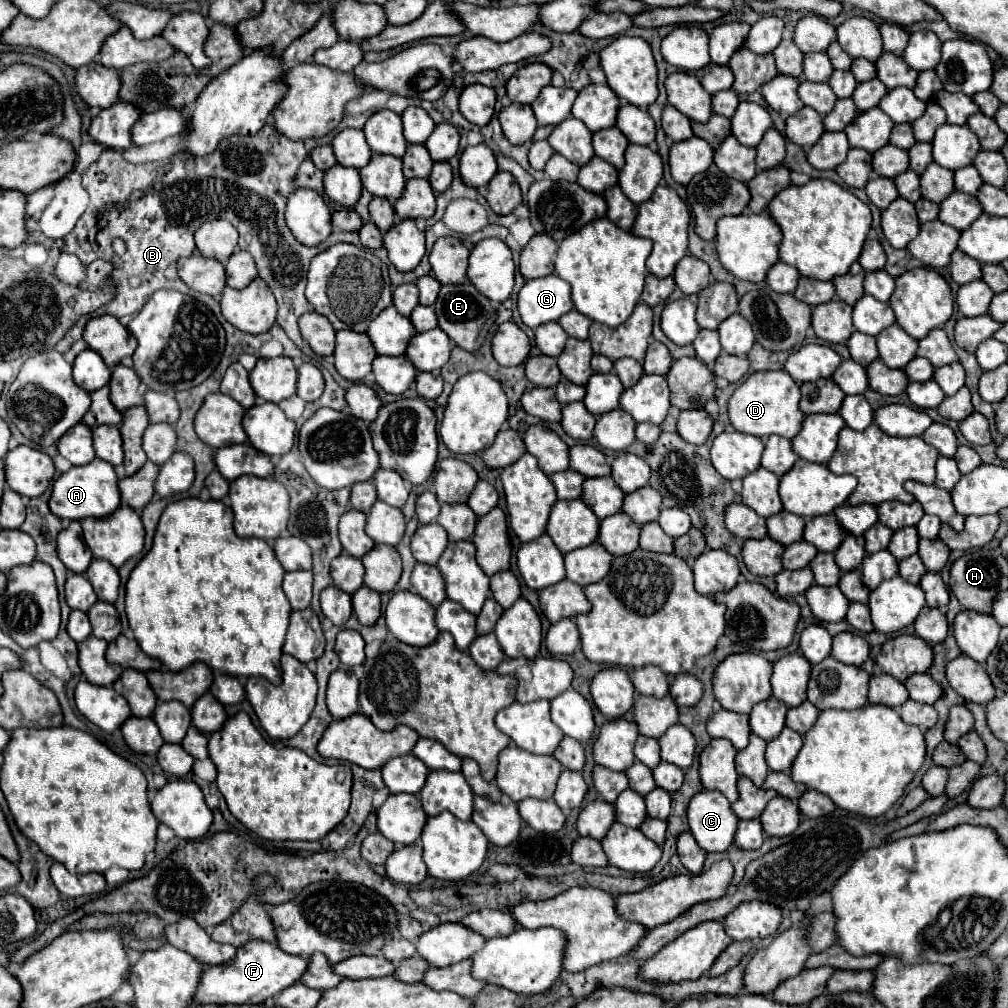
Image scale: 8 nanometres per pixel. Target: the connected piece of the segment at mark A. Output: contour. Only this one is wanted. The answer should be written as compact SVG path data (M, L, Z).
M94 458L90 464L72 466L68 472L58 476L52 486L50 510L62 520L84 520L84 518L104 518L110 516L120 506L120 490L118 490L118 476L114 466Z

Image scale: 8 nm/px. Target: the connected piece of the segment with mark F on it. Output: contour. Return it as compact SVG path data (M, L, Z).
M252 940L238 948L238 954L224 964L208 966L202 976L198 990L194 994L194 1002L198 1004L260 1004L266 998L280 994L284 988L292 986L304 974L308 960L302 956L292 956L282 952L272 942Z

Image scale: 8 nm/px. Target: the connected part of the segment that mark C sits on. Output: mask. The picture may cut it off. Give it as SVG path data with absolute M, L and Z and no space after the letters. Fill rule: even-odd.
M702 790L688 804L688 824L698 846L706 852L724 852L732 846L738 816L718 790Z

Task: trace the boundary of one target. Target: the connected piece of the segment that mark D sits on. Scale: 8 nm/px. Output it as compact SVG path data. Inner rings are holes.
M786 370L772 372L754 372L748 380L736 388L730 398L730 422L738 432L754 434L758 438L768 438L770 434L778 434L784 438L794 438L804 422L804 414L800 410L800 388L792 380Z

